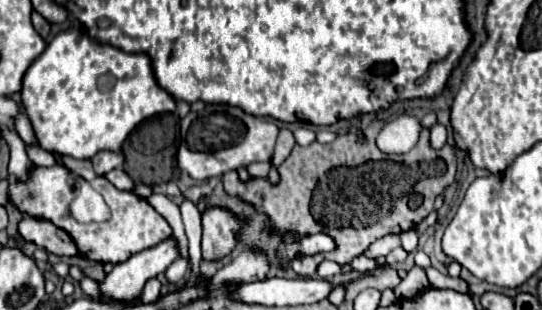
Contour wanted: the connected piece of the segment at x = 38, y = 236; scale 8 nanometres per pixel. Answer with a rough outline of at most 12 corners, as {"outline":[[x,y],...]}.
{"outline":[[23,217],[19,235],[53,255],[77,257],[71,235],[51,221]]}

